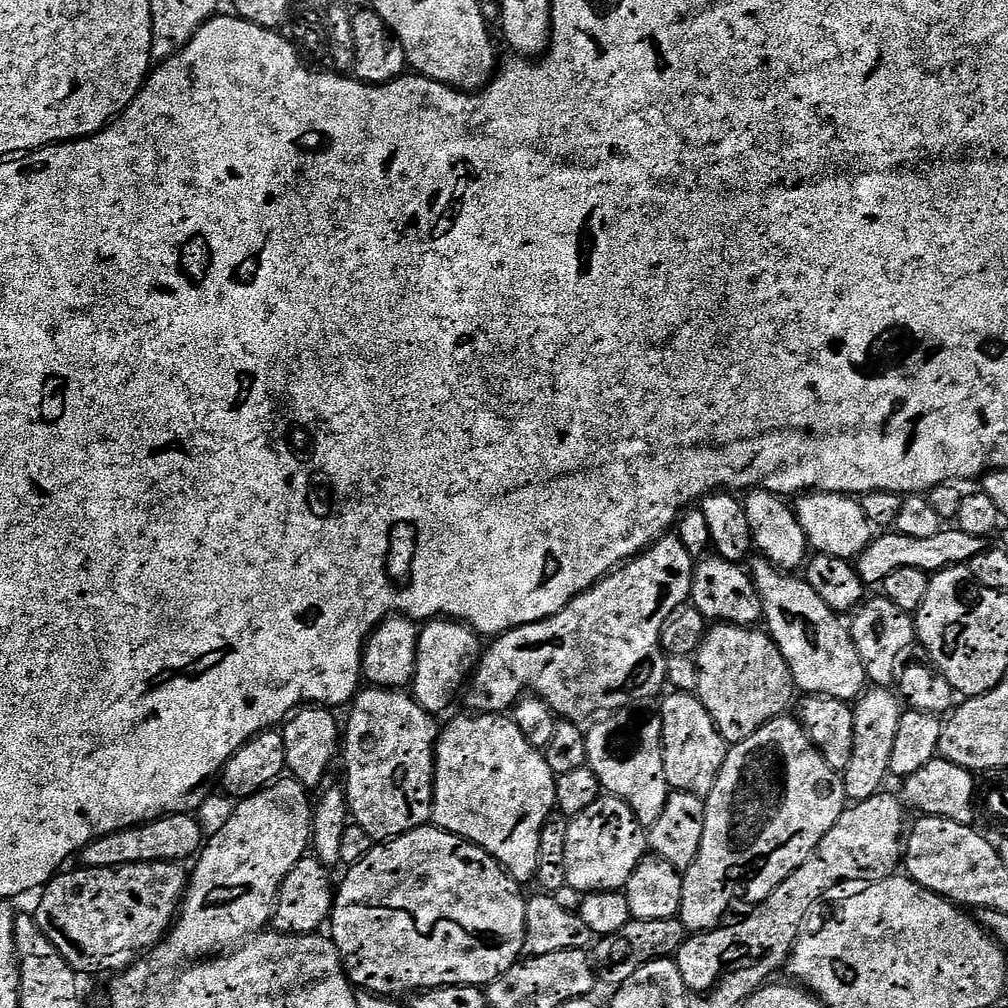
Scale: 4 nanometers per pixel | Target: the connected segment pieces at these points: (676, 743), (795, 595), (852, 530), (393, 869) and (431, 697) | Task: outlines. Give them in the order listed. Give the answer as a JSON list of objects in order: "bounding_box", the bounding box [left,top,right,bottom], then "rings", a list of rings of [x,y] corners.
[{"bounding_box":[664,692,728,797],"rings":[[[676,692],[665,698],[664,712],[664,765],[669,789],[707,797],[714,790],[728,757],[728,741],[716,729],[699,695],[687,696],[684,692]]]},{"bounding_box":[750,558,869,702],"rings":[[[756,558],[751,561],[750,575],[756,584],[760,595],[760,601],[764,604],[763,617],[768,620],[766,631],[772,641],[782,650],[786,658],[788,668],[792,672],[792,682],[801,693],[813,696],[829,696],[835,700],[852,702],[865,691],[869,683],[868,672],[864,669],[864,663],[860,652],[856,648],[856,642],[847,623],[844,624],[841,617],[826,602],[822,602],[819,594],[808,585],[808,581],[788,570],[781,570],[769,562],[767,558]]]},{"bounding_box":[794,491,874,561],"rings":[[[811,491],[797,495],[794,511],[798,522],[817,553],[837,556],[839,560],[855,561],[874,539],[874,526],[866,518],[866,510],[859,499],[843,492]]]},{"bounding_box":[330,826,528,997],"rings":[[[425,826],[407,832],[405,836],[389,839],[387,843],[377,843],[357,864],[347,869],[344,881],[338,884],[330,917],[330,939],[340,952],[344,961],[344,970],[349,980],[357,989],[375,992],[377,996],[395,997],[395,992],[416,994],[421,990],[433,988],[462,988],[465,986],[487,986],[509,972],[513,966],[525,955],[524,939],[526,938],[526,912],[528,900],[523,896],[521,885],[517,884],[504,867],[498,863],[489,852],[482,850],[476,844],[463,840],[452,832],[445,832],[443,828]]]},{"bounding_box":[410,618,482,714],"rings":[[[437,618],[427,621],[420,628],[420,641],[416,647],[416,677],[410,685],[411,695],[429,714],[444,712],[456,700],[456,695],[469,683],[470,677],[475,673],[476,666],[482,655],[481,637],[475,628],[455,618]]]}]

